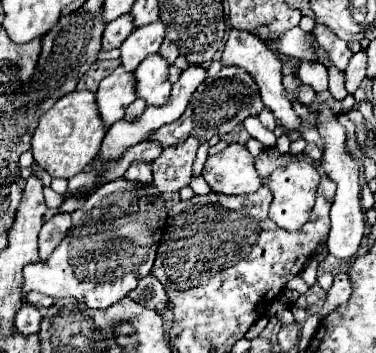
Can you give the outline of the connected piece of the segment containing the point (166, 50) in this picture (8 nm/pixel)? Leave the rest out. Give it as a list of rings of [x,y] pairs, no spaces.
[[[164,40],[164,44],[160,46],[160,52],[158,52],[168,64],[174,64],[174,60],[176,60],[176,56],[178,56],[178,48],[172,44],[172,42],[168,42],[168,40]]]

